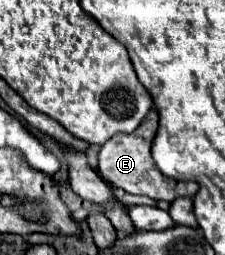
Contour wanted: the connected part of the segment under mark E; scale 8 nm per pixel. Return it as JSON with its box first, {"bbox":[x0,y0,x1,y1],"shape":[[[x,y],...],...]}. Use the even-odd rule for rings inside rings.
{"bbox":[98,108,198,202],"shape":[[[152,108],[148,112],[148,116],[144,118],[144,122],[136,128],[136,132],[132,134],[116,134],[112,136],[98,152],[98,170],[100,170],[100,176],[116,186],[116,188],[122,188],[130,194],[144,194],[152,200],[164,200],[164,202],[172,202],[176,200],[178,196],[194,196],[198,192],[198,184],[194,180],[190,182],[182,182],[182,180],[172,180],[168,176],[164,176],[152,156],[150,156],[150,146],[152,146],[152,140],[156,136],[156,130],[158,130],[158,110]]]}

